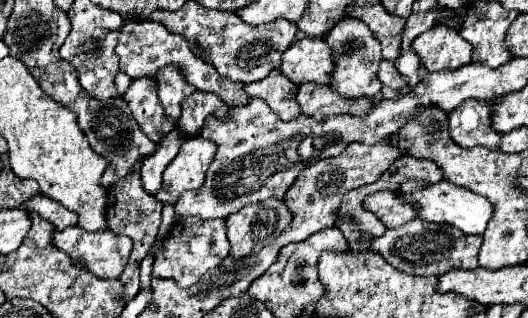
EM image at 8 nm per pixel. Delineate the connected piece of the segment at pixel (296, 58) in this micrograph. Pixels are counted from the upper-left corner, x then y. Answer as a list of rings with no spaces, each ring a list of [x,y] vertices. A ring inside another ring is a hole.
[[[305,36],[283,54],[279,70],[295,84],[329,84],[333,72],[331,48],[325,44],[323,38]]]

